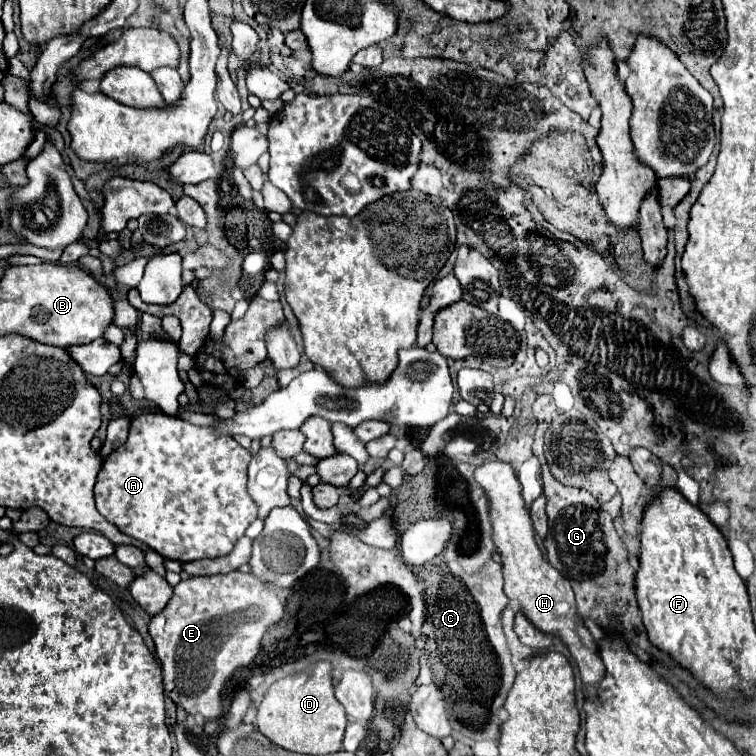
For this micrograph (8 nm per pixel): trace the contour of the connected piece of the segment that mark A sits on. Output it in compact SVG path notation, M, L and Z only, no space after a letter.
M144 413L132 419L128 441L102 465L94 487L96 509L122 533L150 545L164 559L180 563L228 555L246 527L256 519L256 507L246 491L250 453L234 439L214 435L210 427L196 427L164 413Z

